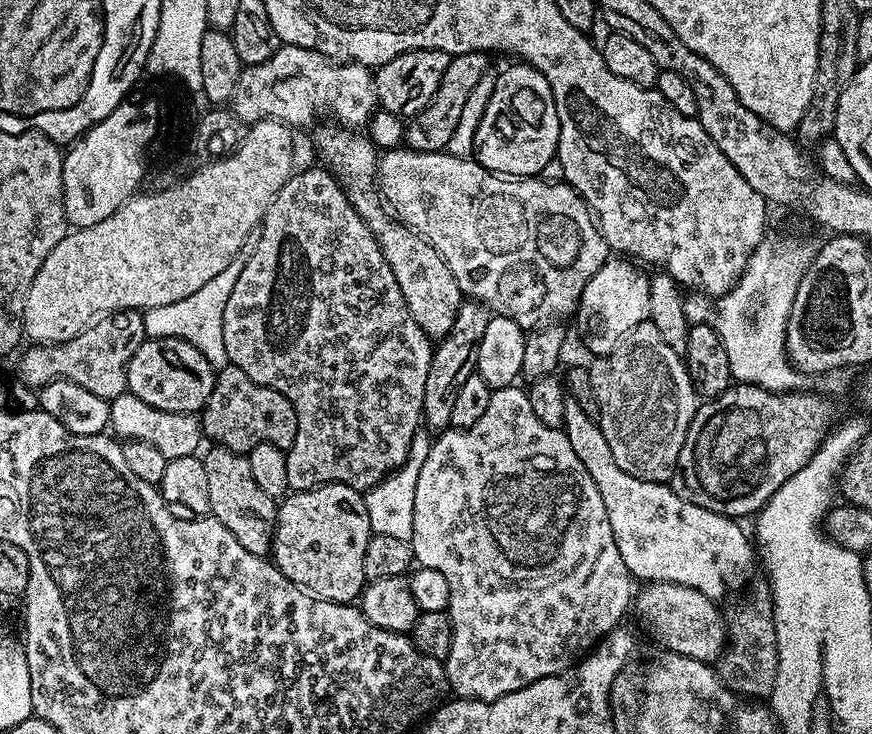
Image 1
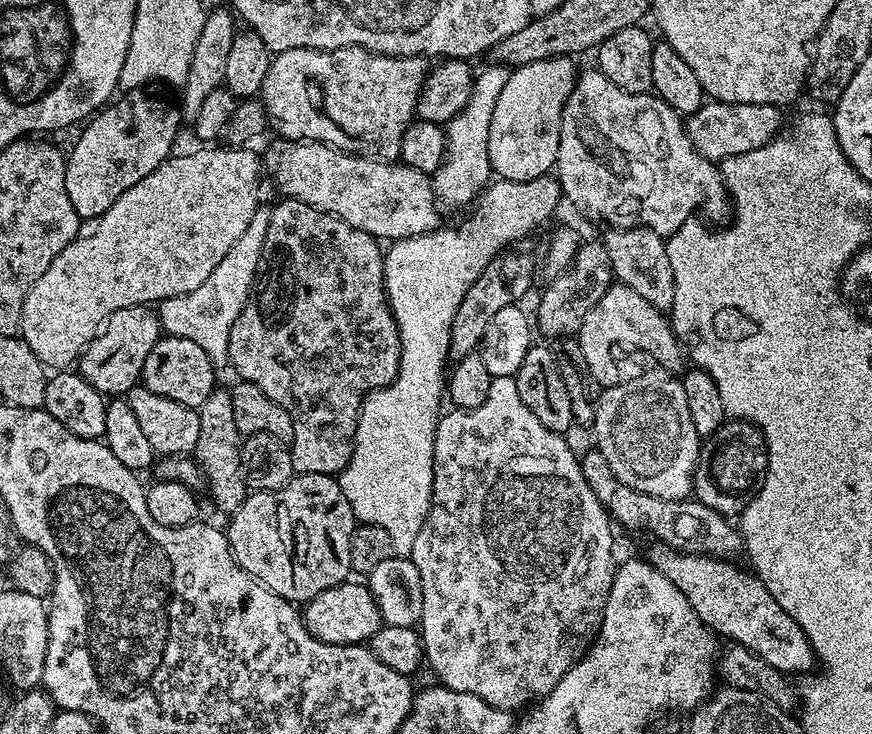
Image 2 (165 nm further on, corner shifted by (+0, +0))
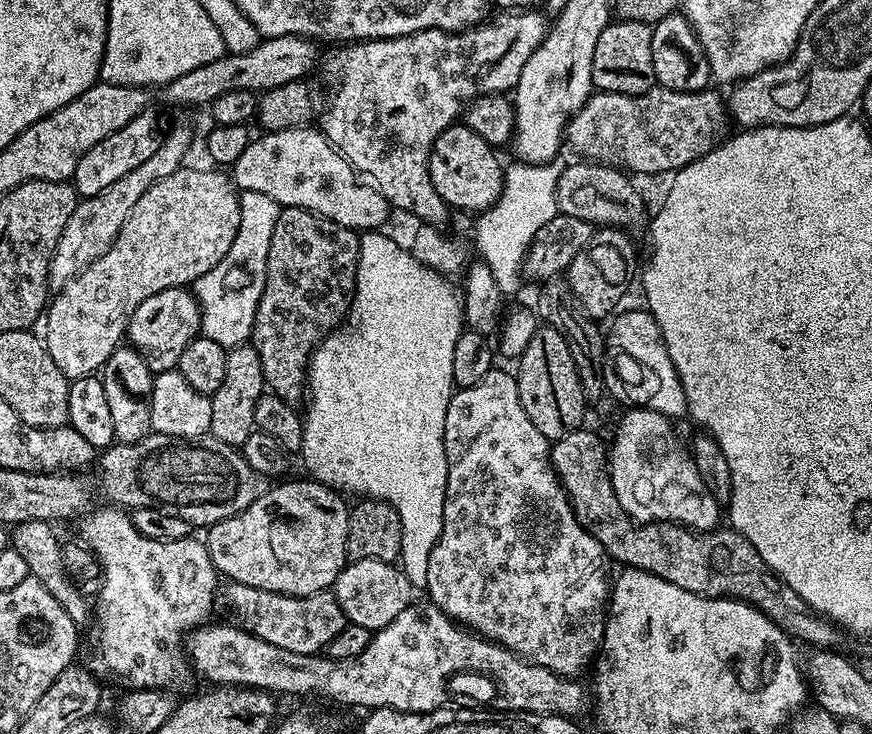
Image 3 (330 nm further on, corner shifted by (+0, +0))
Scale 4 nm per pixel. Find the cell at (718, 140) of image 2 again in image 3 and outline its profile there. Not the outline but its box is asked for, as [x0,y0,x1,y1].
[567,86,730,174]

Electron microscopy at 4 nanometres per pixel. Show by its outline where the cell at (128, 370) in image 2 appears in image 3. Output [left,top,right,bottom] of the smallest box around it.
[126,287,201,372]

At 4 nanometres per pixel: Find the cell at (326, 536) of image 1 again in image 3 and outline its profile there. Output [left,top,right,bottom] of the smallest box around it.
[206,478,350,596]

